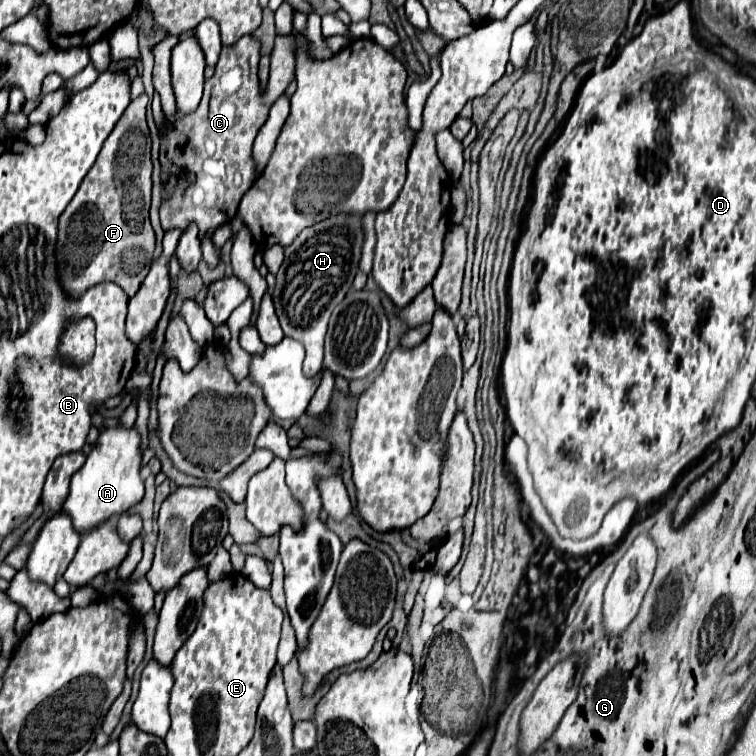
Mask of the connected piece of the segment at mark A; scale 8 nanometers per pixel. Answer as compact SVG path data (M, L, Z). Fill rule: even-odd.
M109 428L105 430L95 448L89 452L85 464L81 470L71 478L69 496L65 498L61 512L65 512L73 528L79 534L85 534L87 530L107 522L113 516L123 514L139 498L143 498L143 480L139 476L141 468L141 452L139 452L139 434L135 428Z

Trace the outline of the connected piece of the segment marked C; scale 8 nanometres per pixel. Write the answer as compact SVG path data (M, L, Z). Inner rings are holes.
M251 35L241 37L231 48L223 48L215 66L215 72L212 78L205 81L203 96L199 108L193 114L177 114L175 120L169 120L169 134L161 142L161 166L163 172L175 172L179 176L179 184L173 192L171 198L167 198L161 204L161 226L169 230L169 226L185 230L189 222L197 222L199 226L199 238L201 238L201 248L203 248L203 258L207 260L209 266L217 264L217 252L211 242L211 230L215 226L227 224L239 206L239 200L243 194L249 190L251 182L255 180L255 164L251 162L251 146L255 140L255 134L259 132L259 126L267 120L271 102L267 102L267 94L259 90L258 66L260 61L260 43ZM191 170L197 174L195 184L187 186L183 182L183 174Z

